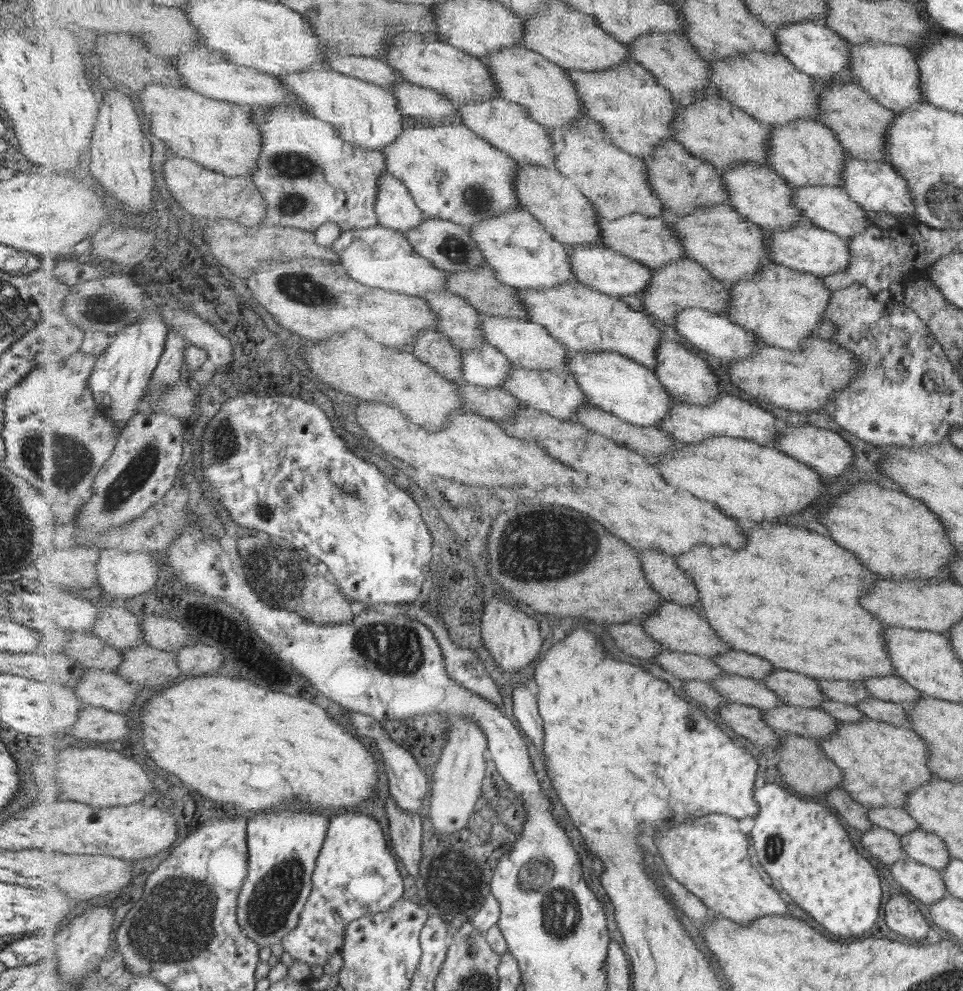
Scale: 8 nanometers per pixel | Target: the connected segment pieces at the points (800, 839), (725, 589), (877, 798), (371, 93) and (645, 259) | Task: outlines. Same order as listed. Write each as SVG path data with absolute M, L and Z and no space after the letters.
M765 783L755 791L755 798L761 807L755 817L757 824L751 832L753 846L757 850L759 862L767 868L767 872L781 882L781 888L795 898L795 902L807 910L819 925L835 936L861 936L877 924L879 908L883 900L881 878L875 866L863 858L851 840L845 826L839 822L837 812L833 814L829 808L817 802L801 800L790 788L783 788L780 783Z
M773 524L771 528L755 526L749 530L749 546L745 550L735 550L735 546L727 544L695 544L689 552L677 552L673 558L679 568L695 578L701 590L699 610L732 649L766 658L777 669L803 673L818 680L861 681L895 675L883 624L865 610L861 602L857 604L857 600L872 590L879 575L830 536L813 534L813 531L793 524Z
M867 718L862 722L840 721L836 734L819 741L823 750L844 771L841 788L872 808L903 808L906 795L926 782L936 780L927 764L926 742L907 727Z
M329 68L294 72L279 78L294 95L298 96L299 102L313 116L336 127L343 126L347 130L353 130L355 142L359 142L361 147L381 151L404 133L406 117L409 116L401 112L397 95L391 88L371 84Z
M641 213L624 215L623 218L617 219L607 219L605 216L601 216L600 227L604 236L602 242L605 244L605 248L634 258L637 262L652 269L687 258L686 248L683 246L678 232L670 227L663 216L647 217Z

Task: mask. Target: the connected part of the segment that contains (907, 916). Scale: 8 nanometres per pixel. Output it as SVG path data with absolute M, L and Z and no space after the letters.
M897 891L897 896L889 898L885 912L886 925L891 932L897 932L897 936L905 938L917 938L917 943L921 942L919 938L925 939L925 934L929 930L927 920L917 910L917 906L903 895L903 891Z

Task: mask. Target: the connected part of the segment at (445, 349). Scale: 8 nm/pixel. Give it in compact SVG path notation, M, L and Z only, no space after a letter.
M428 329L420 332L414 346L413 354L417 355L423 364L434 367L449 380L463 379L462 349L443 331Z

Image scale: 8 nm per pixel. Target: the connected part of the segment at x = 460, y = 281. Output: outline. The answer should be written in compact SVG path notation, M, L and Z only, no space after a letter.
M478 266L465 272L450 272L448 274L448 286L447 290L454 292L466 298L470 302L471 306L475 307L478 311L481 311L485 315L515 317L519 319L529 320L530 314L526 309L526 304L520 297L520 289L517 287L510 287L503 281L499 280L496 275L496 270L491 266Z

